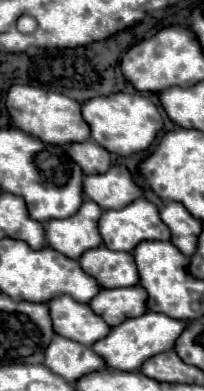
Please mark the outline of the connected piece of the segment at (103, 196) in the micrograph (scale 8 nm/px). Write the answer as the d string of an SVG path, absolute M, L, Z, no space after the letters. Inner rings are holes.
M114 165L108 169L108 173L86 175L84 193L102 209L122 209L134 199L142 197L144 191L124 165Z

